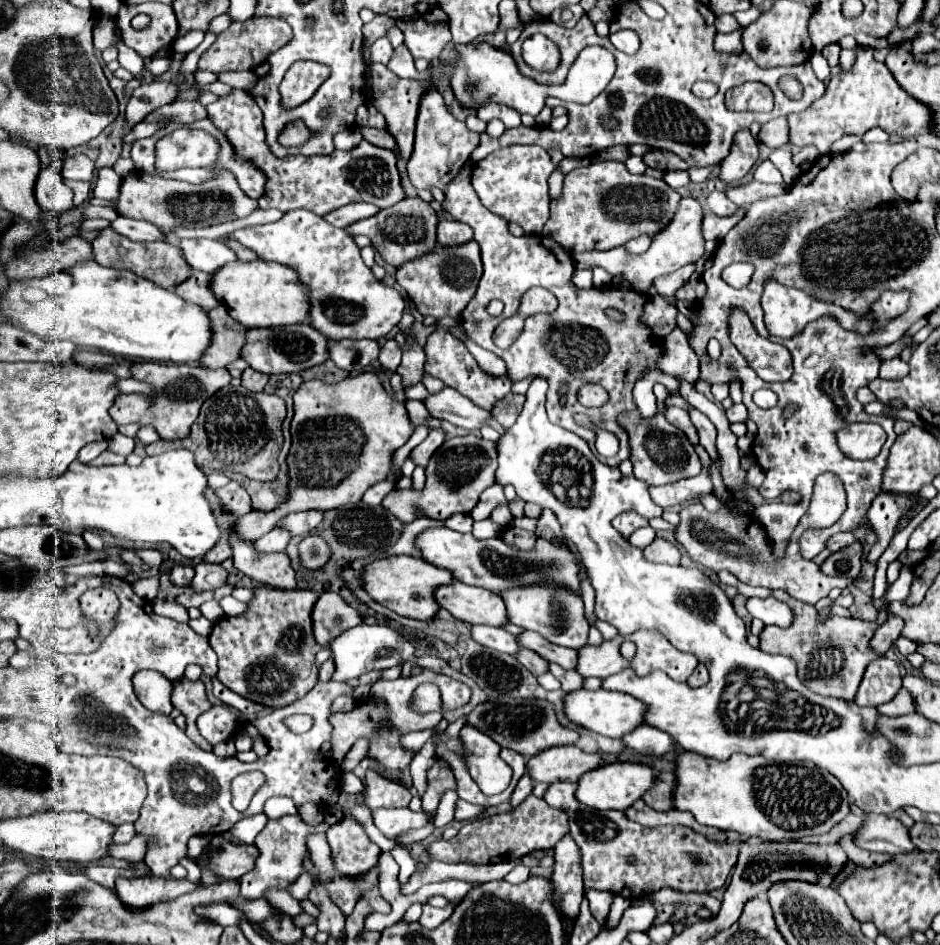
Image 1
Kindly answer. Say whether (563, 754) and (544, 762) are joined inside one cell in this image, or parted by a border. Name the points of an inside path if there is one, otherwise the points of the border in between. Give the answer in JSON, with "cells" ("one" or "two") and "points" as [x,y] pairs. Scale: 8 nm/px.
{"cells":"one","points":[[554,763]]}

